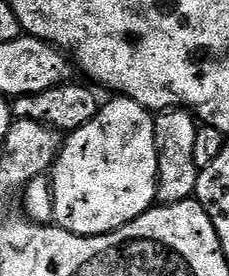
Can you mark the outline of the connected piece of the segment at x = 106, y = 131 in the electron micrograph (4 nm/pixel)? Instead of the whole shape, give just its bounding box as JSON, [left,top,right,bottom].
[49,97,159,235]

